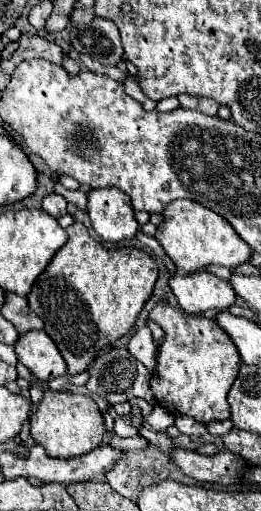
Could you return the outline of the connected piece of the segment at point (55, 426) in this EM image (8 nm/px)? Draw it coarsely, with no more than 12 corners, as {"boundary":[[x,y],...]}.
{"boundary":[[45,391],[31,437],[49,457],[103,443],[93,399]]}

